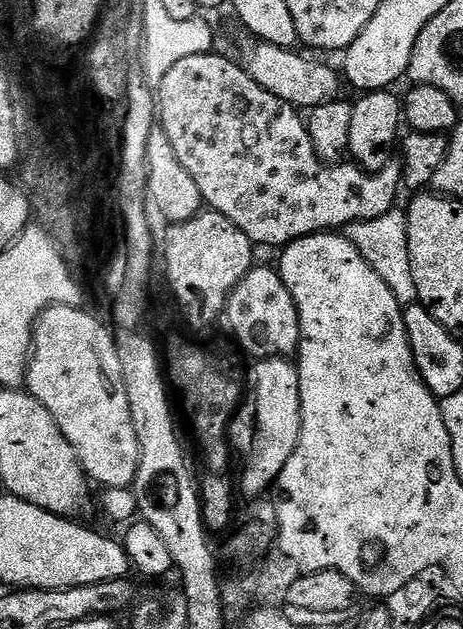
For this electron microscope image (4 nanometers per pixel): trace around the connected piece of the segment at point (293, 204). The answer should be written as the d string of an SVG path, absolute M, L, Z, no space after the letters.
M218 51L180 59L164 75L160 86L160 127L176 150L176 159L180 159L184 171L200 187L203 202L213 212L236 223L258 247L290 247L303 239L329 234L329 229L342 231L359 221L380 219L395 208L398 188L401 190L404 185L398 163L385 165L378 173L367 173L353 163L319 161L303 114L264 91L237 60L229 61Z

